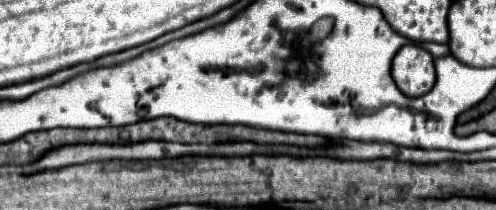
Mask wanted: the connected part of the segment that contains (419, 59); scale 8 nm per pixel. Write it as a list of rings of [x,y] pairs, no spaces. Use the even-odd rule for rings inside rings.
[[[407,44],[395,54],[391,74],[405,96],[423,96],[435,84],[433,56],[417,44]]]

